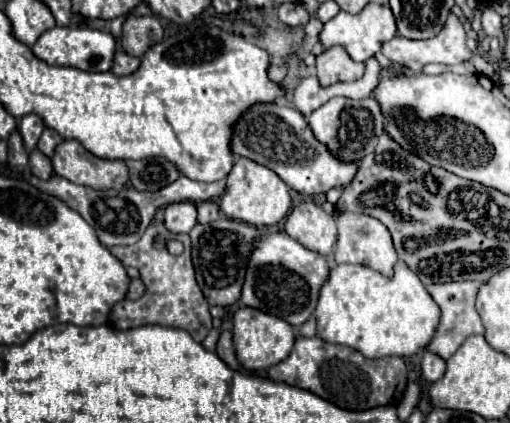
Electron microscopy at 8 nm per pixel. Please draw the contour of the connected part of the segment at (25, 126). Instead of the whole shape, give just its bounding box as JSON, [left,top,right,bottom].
[20,114,44,154]

